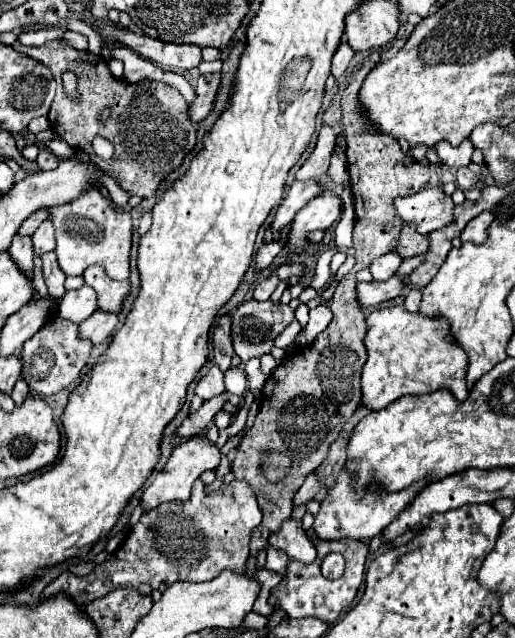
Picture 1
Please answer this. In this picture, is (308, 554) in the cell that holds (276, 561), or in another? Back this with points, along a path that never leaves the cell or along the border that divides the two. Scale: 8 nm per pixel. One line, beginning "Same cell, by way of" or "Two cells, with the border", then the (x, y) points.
Two cells, with the border (268, 544), (271, 544), (275, 549), (283, 550), (289, 556), (290, 560)

